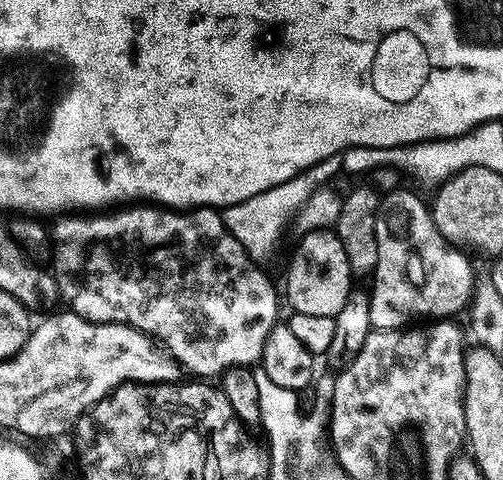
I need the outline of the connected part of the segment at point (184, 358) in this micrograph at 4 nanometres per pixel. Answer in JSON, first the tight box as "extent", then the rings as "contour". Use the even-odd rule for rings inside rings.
{"extent":[51,203,279,379],"contour":[[[141,203],[136,207],[121,207],[116,211],[101,211],[96,215],[61,215],[56,218],[57,221],[54,225],[51,225],[51,272],[54,279],[58,283],[58,291],[60,293],[60,300],[69,305],[68,308],[75,315],[79,315],[83,319],[88,321],[94,321],[95,323],[111,323],[112,325],[130,325],[133,329],[138,329],[141,333],[144,333],[146,337],[152,339],[165,353],[169,355],[182,370],[193,372],[192,376],[197,379],[213,379],[218,375],[224,375],[229,369],[240,369],[242,367],[253,367],[258,364],[263,355],[263,349],[267,343],[267,335],[271,335],[273,326],[278,324],[279,317],[277,317],[277,297],[279,301],[279,289],[273,286],[273,281],[264,273],[262,266],[256,261],[252,261],[247,255],[247,251],[243,251],[243,247],[239,243],[239,239],[235,239],[235,235],[231,235],[231,231],[227,231],[227,227],[223,223],[220,212],[213,207],[198,207],[188,211],[178,211],[172,207],[154,207],[149,203]]]}

